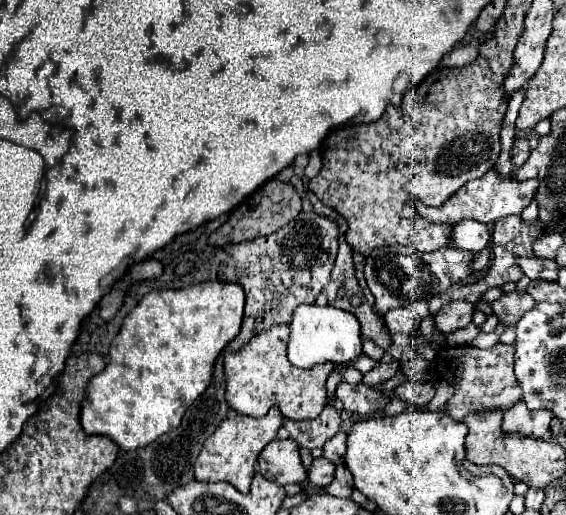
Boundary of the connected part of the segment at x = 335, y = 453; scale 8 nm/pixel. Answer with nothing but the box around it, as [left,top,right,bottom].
[324,432,346,464]

